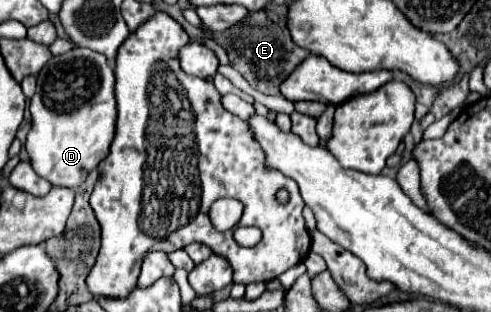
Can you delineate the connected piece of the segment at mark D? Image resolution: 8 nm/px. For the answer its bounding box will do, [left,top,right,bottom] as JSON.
[25,47,115,189]

